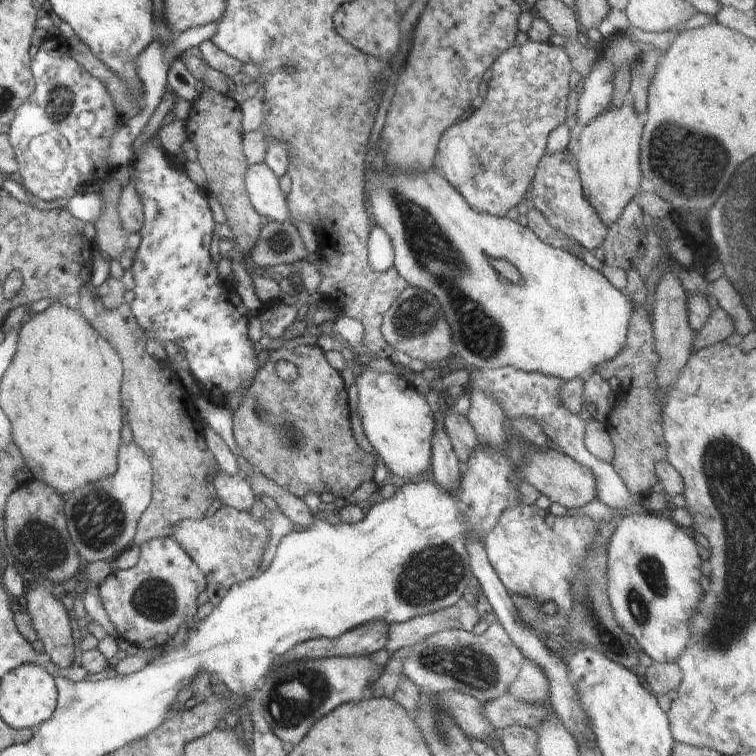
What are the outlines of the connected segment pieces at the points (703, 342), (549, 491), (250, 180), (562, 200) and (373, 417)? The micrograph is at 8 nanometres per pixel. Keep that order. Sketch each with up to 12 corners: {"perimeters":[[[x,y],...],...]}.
{"perimeters":[[[716,308],[704,327],[693,334],[691,352],[724,343],[733,321]],[[529,448],[523,480],[567,509],[595,498],[593,475]],[[264,162],[249,164],[245,190],[258,215],[283,222],[286,194]],[[546,153],[527,201],[590,252],[607,228],[583,194],[575,156]],[[360,369],[357,412],[389,474],[431,464],[438,418],[410,380]]]}

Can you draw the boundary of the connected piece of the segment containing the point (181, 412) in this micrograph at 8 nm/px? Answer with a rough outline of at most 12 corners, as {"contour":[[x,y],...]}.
{"contour":[[128,304],[77,310],[123,363],[121,404],[152,460],[133,545],[204,519],[219,466],[193,394],[147,353]]}

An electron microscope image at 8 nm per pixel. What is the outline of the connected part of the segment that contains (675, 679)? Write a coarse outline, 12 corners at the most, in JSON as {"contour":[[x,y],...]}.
{"contour":[[674,663],[641,668],[646,688],[656,697],[677,690],[682,672]]}

